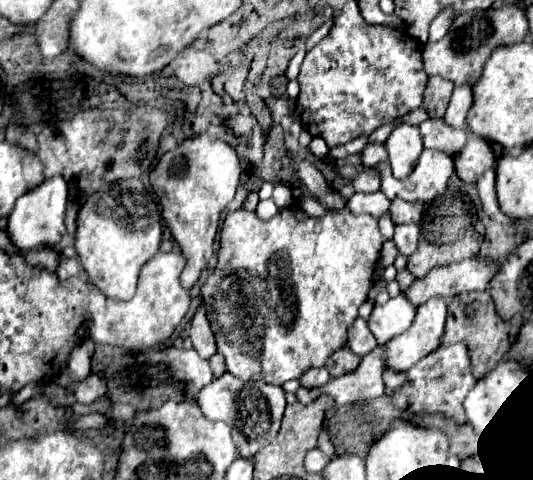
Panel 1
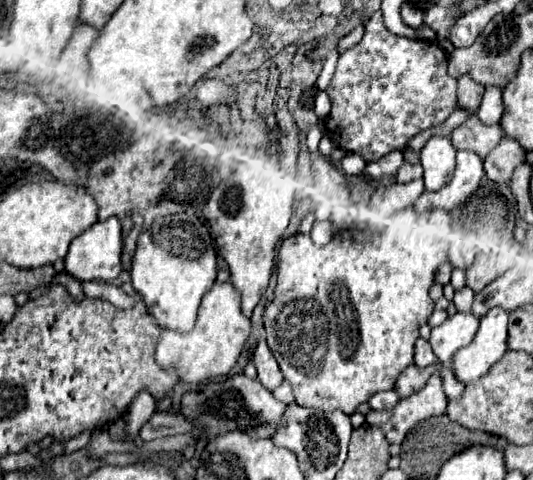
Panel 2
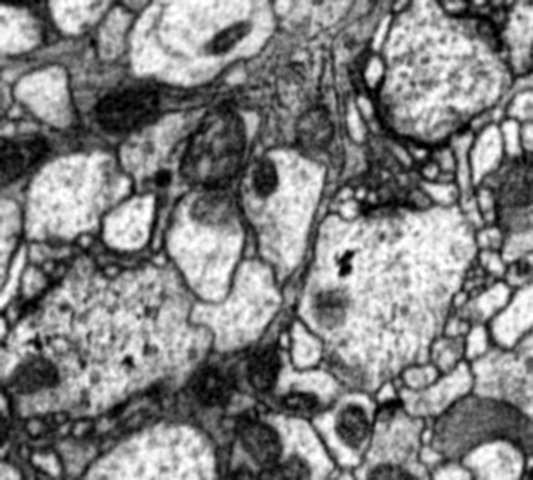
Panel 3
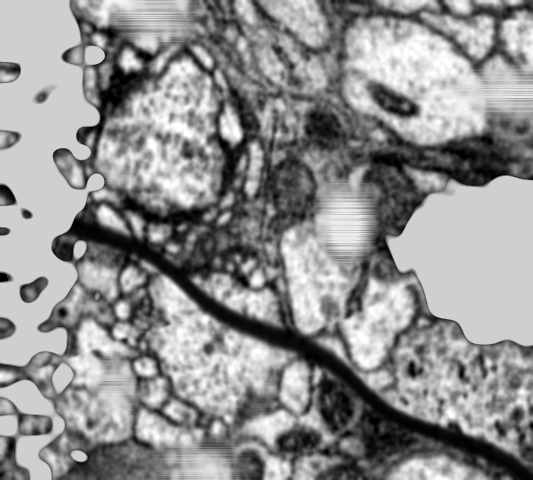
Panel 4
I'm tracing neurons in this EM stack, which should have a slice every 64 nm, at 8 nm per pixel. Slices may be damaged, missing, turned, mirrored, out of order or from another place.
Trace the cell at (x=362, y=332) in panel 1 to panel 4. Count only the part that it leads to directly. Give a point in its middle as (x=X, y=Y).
(x=144, y=367)

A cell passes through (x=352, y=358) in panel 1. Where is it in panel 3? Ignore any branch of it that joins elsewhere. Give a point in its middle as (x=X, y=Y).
(x=447, y=353)

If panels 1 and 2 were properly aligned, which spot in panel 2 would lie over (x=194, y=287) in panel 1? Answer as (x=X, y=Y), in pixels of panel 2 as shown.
(x=252, y=315)

